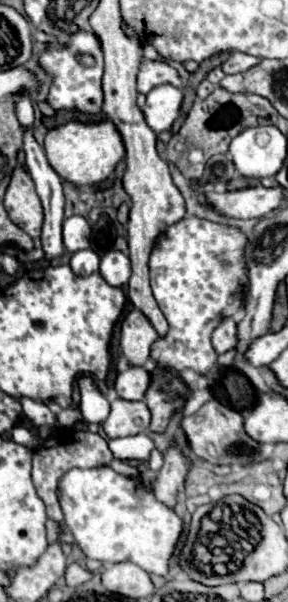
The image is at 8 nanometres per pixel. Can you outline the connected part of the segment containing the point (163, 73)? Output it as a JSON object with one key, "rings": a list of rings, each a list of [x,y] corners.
{"rings":[[[143,60],[139,74],[137,74],[137,90],[141,94],[149,94],[155,86],[161,84],[171,84],[179,90],[183,90],[183,80],[179,76],[179,72],[165,60]]]}

